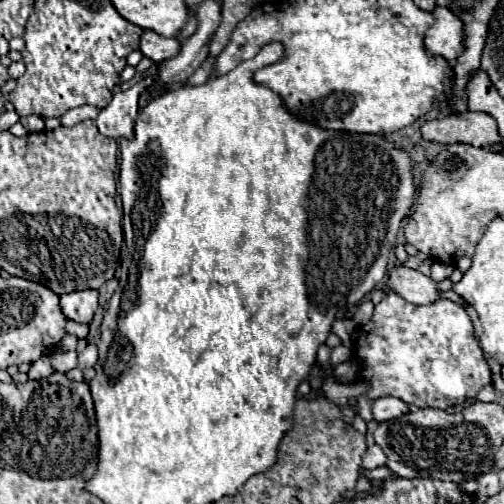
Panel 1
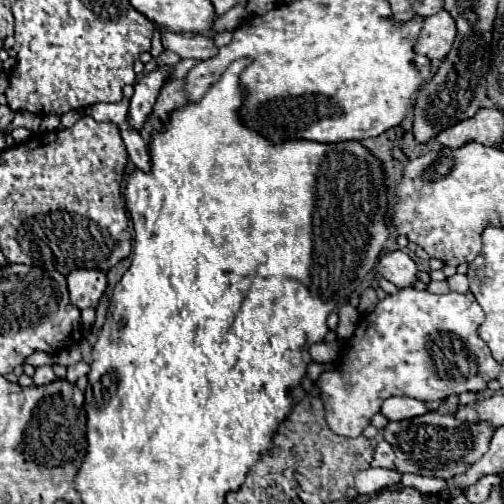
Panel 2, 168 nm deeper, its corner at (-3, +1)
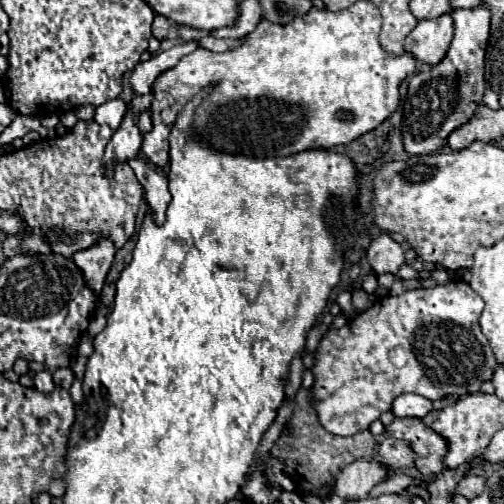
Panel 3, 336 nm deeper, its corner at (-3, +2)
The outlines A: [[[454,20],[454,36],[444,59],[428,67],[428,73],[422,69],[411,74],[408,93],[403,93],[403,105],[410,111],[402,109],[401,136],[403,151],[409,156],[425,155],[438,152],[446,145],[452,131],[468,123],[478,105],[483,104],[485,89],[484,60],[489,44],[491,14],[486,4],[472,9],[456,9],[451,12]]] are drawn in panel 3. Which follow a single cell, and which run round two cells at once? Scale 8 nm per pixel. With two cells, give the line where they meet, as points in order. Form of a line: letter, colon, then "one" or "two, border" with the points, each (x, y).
A: one

